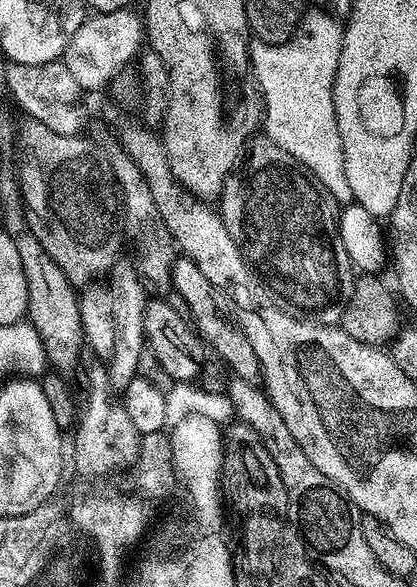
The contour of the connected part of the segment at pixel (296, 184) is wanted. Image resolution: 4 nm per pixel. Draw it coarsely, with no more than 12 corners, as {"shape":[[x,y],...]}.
{"shape":[[265,135],[221,219],[268,300],[337,325],[342,206]]}

